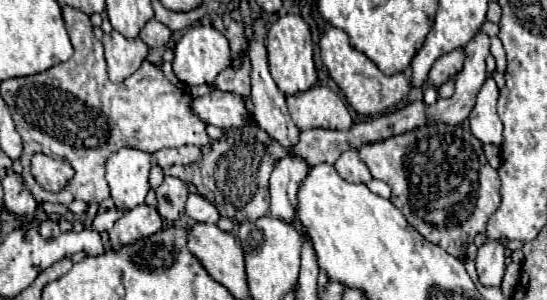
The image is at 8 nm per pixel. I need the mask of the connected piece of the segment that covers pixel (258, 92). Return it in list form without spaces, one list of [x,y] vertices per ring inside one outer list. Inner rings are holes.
[[[257,16],[253,20],[253,36],[249,40],[249,60],[251,60],[251,96],[249,102],[253,104],[253,118],[255,122],[269,132],[269,136],[273,136],[275,140],[279,140],[281,144],[285,144],[285,148],[289,148],[289,144],[297,142],[297,132],[299,128],[293,124],[287,106],[285,106],[285,94],[277,88],[275,80],[271,78],[269,72],[269,64],[267,64],[267,46],[265,46],[265,36],[267,36],[267,20],[263,16]]]

